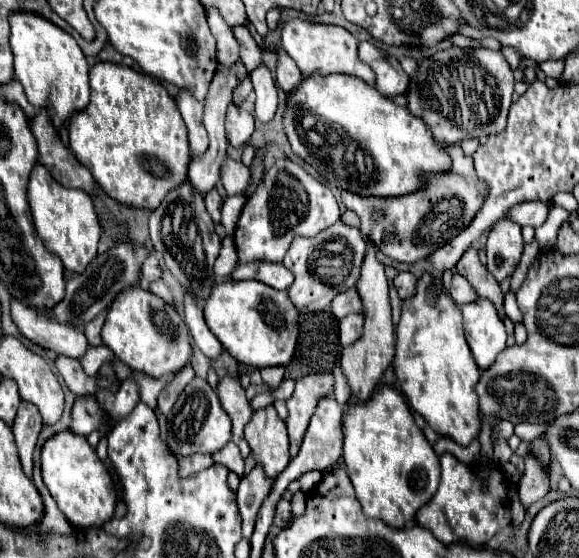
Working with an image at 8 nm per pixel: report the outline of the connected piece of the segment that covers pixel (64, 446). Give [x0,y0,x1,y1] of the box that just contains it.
[41,431,117,527]

